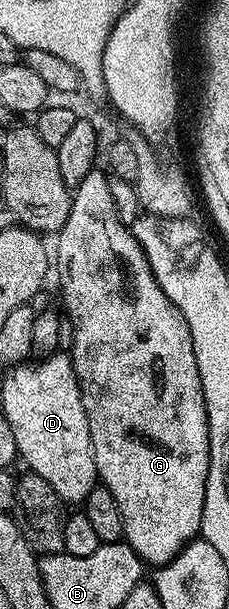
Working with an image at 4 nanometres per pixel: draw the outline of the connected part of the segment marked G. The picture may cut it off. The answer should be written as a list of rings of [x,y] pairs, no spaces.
[[[94,170],[79,182],[79,186],[72,189],[73,201],[71,214],[67,214],[67,222],[63,222],[60,232],[56,233],[57,252],[55,248],[55,276],[61,283],[61,300],[65,303],[64,315],[73,326],[74,336],[71,343],[71,359],[75,378],[79,382],[83,410],[87,414],[91,446],[95,454],[97,479],[107,490],[111,490],[111,498],[115,498],[115,506],[123,518],[124,543],[135,550],[135,554],[146,565],[160,566],[170,564],[184,548],[198,539],[203,522],[203,502],[207,490],[207,474],[209,473],[209,419],[207,406],[203,398],[203,382],[199,378],[199,362],[195,362],[195,346],[191,342],[191,330],[183,318],[183,314],[163,294],[159,282],[153,276],[151,266],[145,257],[145,251],[133,237],[130,225],[125,224],[116,213],[115,200],[112,198],[110,177],[100,170]]]

